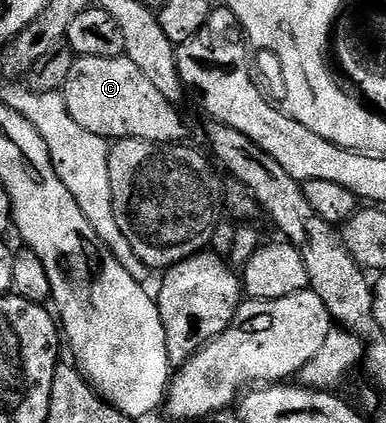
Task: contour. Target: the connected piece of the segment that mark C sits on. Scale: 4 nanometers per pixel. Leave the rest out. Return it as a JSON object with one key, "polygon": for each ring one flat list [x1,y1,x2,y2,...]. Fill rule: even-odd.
{"polygon":[[77,57,70,68,70,76,66,76,62,93,70,116,77,124,82,124,86,132,94,132,94,136,99,138,185,141,184,122,176,111,179,109,173,102,166,100,158,88,154,88,154,83,129,58]]}

